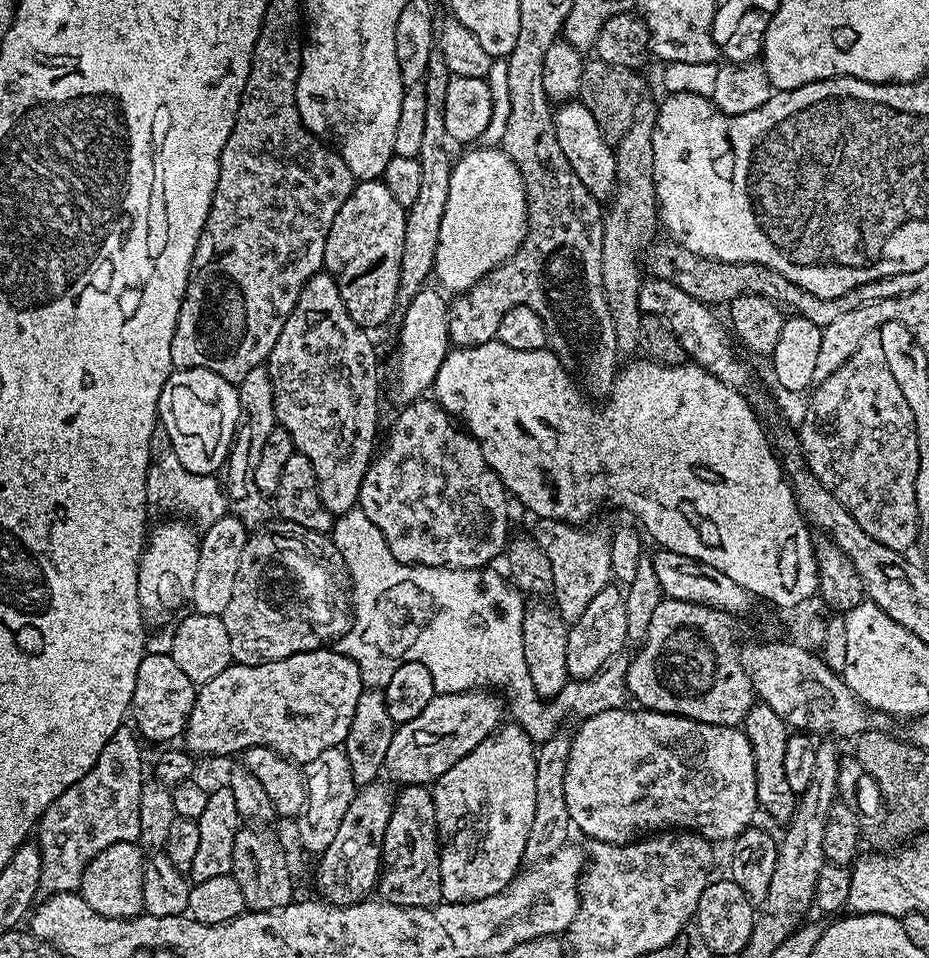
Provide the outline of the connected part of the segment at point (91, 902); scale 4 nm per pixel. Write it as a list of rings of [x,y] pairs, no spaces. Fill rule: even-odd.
[[[135,841],[118,842],[106,847],[86,866],[80,879],[78,895],[94,910],[103,916],[130,920],[144,912],[142,902],[142,870],[146,859],[145,849]]]

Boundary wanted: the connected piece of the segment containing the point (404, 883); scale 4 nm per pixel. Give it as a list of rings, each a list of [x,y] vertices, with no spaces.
[[[406,784],[395,793],[384,835],[382,864],[378,892],[383,899],[403,908],[432,908],[441,903],[440,833],[436,831],[436,807],[431,787]]]

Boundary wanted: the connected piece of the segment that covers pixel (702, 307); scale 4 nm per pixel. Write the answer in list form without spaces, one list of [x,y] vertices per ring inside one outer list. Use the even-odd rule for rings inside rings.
[[[644,278],[641,279],[638,290],[638,306],[643,315],[659,316],[664,321],[664,326],[674,334],[674,338],[678,338],[685,357],[691,363],[706,369],[710,374],[714,374],[714,378],[726,382],[726,386],[731,388],[748,390],[751,386],[752,372],[748,369],[747,362],[736,357],[736,352],[732,349],[733,337],[726,328],[726,331],[724,330],[709,305],[690,298],[686,290],[678,290],[678,286],[670,282]]]

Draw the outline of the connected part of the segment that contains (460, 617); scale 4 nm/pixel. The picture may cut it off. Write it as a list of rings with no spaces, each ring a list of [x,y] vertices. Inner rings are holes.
[[[359,506],[351,508],[350,511],[335,517],[330,539],[336,543],[336,552],[344,559],[344,568],[348,571],[349,578],[352,579],[352,625],[349,626],[348,633],[341,638],[340,644],[338,644],[338,651],[343,656],[348,656],[354,661],[360,671],[362,682],[369,689],[383,689],[384,684],[390,682],[390,674],[394,674],[394,670],[398,670],[398,666],[402,666],[406,662],[422,662],[422,666],[426,666],[426,670],[430,670],[430,678],[434,678],[434,690],[437,694],[458,694],[459,692],[500,690],[496,688],[504,688],[502,696],[506,701],[507,707],[510,709],[511,719],[519,724],[529,738],[537,745],[544,744],[550,737],[559,733],[562,728],[560,723],[562,723],[571,712],[576,715],[576,718],[583,718],[586,716],[593,716],[594,714],[602,714],[602,710],[622,708],[629,703],[629,657],[624,654],[617,656],[615,660],[611,660],[610,663],[604,667],[604,671],[601,672],[599,676],[592,677],[591,680],[577,680],[574,686],[565,686],[557,696],[548,699],[538,695],[534,690],[534,682],[530,682],[530,670],[526,670],[526,654],[522,654],[522,622],[524,621],[524,613],[526,611],[526,603],[524,604],[524,601],[526,601],[525,597],[519,589],[513,587],[503,576],[504,581],[503,578],[495,572],[495,567],[431,568],[430,566],[422,566],[421,564],[403,564],[402,562],[398,562],[398,558],[394,558],[394,554],[390,554],[390,546],[386,546],[386,538],[382,538],[382,530],[378,530],[378,526],[374,526],[374,522],[370,522],[370,518],[366,518],[366,514]]]

